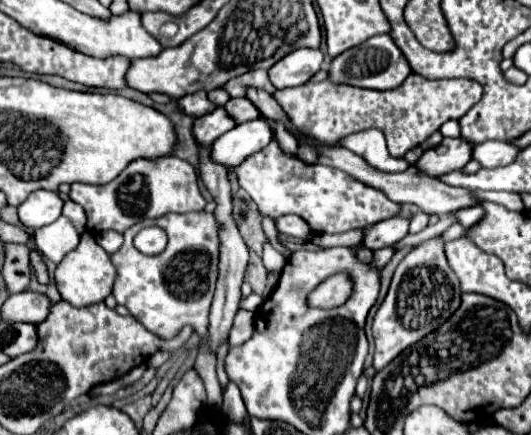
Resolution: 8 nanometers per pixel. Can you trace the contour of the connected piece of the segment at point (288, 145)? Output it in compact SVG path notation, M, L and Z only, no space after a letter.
M276 124L276 140L278 140L278 144L280 144L280 150L284 152L284 154L288 154L288 156L296 156L296 152L298 152L298 142L294 140L294 136L290 134L290 132L286 132L286 128L282 126L282 124Z

